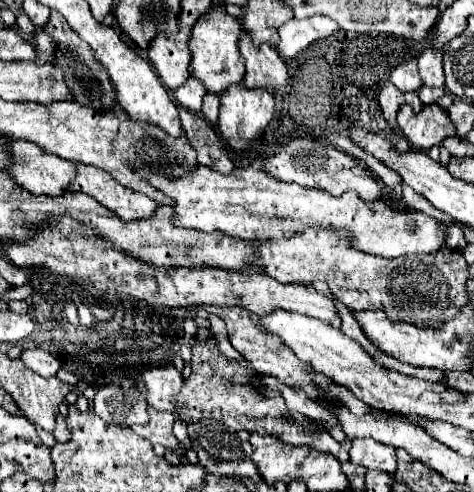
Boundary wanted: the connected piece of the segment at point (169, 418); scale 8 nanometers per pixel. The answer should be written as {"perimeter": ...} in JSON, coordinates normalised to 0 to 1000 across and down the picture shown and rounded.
{"perimeter":[[[312,827],[312,839],[316,846],[314,860],[306,864],[281,864],[276,872],[285,880],[293,880],[297,888],[314,892],[323,904],[340,902],[352,913],[369,915],[378,913],[378,896],[369,892],[361,868],[365,868],[365,839],[357,835],[327,835],[321,827]]]}

